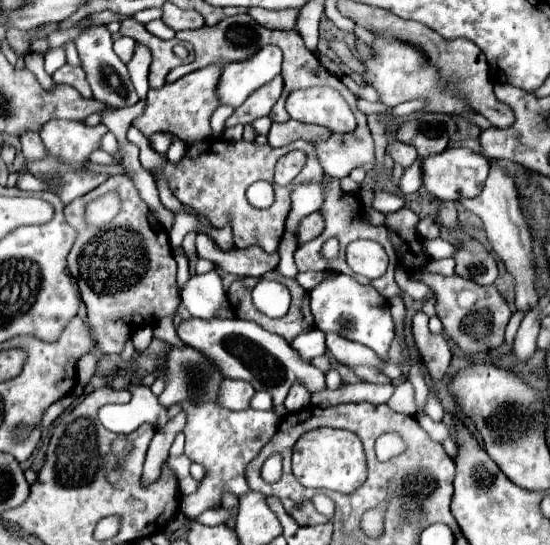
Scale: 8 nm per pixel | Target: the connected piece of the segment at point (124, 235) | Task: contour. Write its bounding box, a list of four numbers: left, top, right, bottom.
[65,174,181,354]

